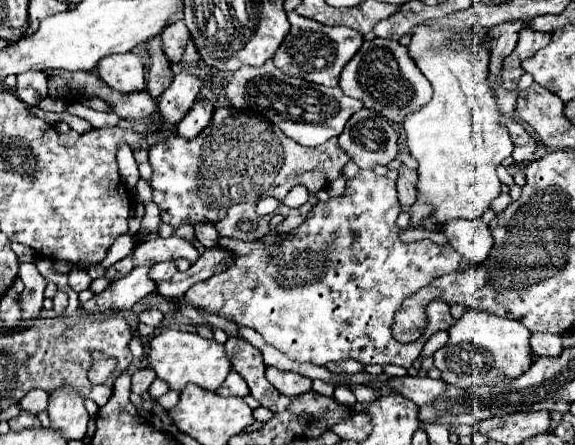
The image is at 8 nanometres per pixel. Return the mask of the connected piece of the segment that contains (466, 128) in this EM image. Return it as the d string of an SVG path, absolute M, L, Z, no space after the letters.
M415 27L409 55L429 79L433 97L403 123L409 153L419 165L419 195L411 207L411 225L423 225L429 219L439 229L451 219L479 219L501 193L495 169L513 153L513 143L509 133L499 125L499 117L515 115L517 97L517 93L509 93L501 85L493 91L489 89L487 47L479 47L479 53L473 53L463 43L449 41L451 33L465 33L463 39L483 35L481 29L471 27L439 31Z

